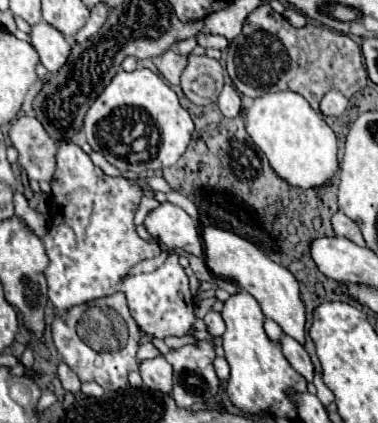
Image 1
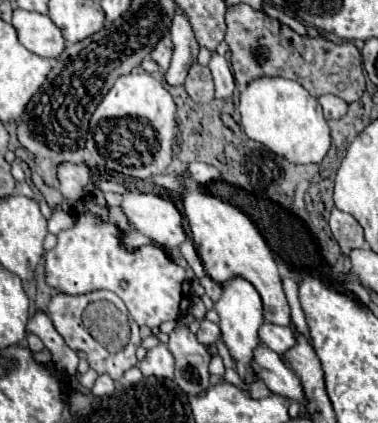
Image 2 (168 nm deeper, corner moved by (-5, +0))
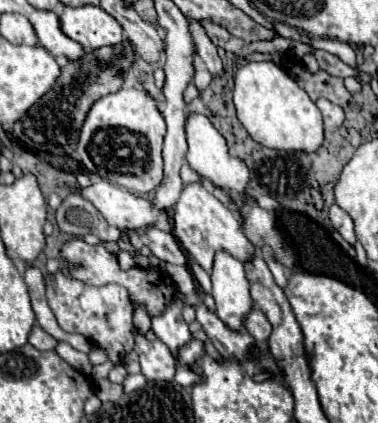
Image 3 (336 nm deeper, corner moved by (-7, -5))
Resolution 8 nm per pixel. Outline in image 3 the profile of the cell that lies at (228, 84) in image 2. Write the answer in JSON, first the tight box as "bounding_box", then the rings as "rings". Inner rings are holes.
{"bounding_box":[188,20,224,78],"rings":[[[188,20],[190,22],[190,32],[196,40],[196,50],[198,50],[198,56],[204,60],[208,72],[214,76],[214,78],[222,78],[224,76],[224,64],[216,52],[216,46],[210,42],[210,38],[204,34],[204,28],[196,22],[196,20]]]}

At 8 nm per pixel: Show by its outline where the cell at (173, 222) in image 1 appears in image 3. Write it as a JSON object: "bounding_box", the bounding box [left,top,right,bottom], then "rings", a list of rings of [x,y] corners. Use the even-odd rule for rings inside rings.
{"bounding_box":[80,180,172,232],"rings":[[[94,180],[94,184],[86,190],[80,190],[80,194],[102,212],[110,226],[130,228],[136,232],[144,232],[148,226],[154,226],[162,232],[172,232],[168,214],[160,210],[156,202],[148,202],[146,198],[106,180]]]}

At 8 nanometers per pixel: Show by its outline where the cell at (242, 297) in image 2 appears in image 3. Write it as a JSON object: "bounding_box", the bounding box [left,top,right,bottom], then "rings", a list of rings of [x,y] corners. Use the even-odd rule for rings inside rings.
{"bounding_box":[212,254,254,332],"rings":[[[216,254],[212,268],[212,296],[216,300],[216,316],[234,332],[244,332],[244,322],[254,308],[250,296],[250,280],[244,264],[230,254]]]}

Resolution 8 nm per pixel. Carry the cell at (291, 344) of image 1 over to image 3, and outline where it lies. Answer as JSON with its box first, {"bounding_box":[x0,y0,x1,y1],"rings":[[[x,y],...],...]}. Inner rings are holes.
{"bounding_box":[246,306,272,346],"rings":[[[254,306],[250,316],[246,318],[246,330],[248,330],[248,334],[252,334],[252,338],[256,338],[256,342],[260,346],[268,342],[268,338],[272,334],[272,324],[268,322],[268,318],[264,316],[264,312],[258,306]]]}

